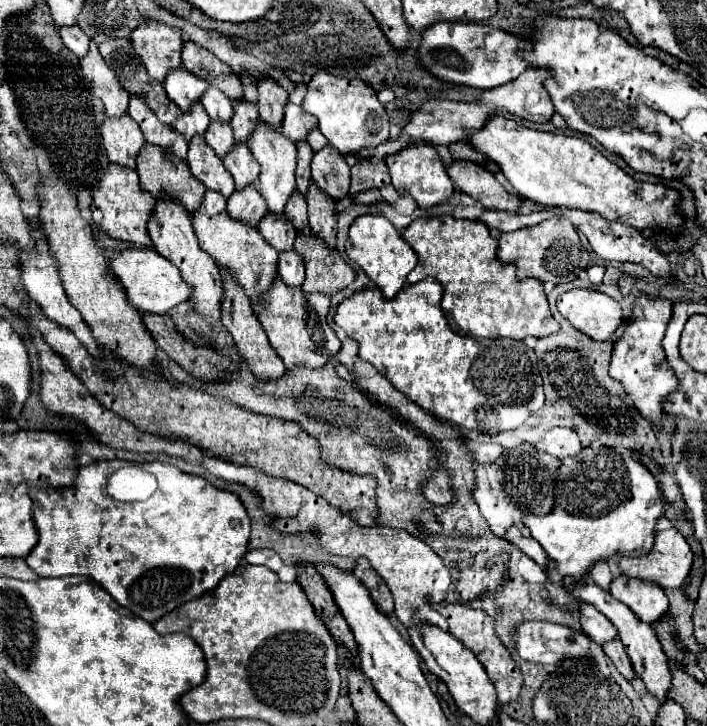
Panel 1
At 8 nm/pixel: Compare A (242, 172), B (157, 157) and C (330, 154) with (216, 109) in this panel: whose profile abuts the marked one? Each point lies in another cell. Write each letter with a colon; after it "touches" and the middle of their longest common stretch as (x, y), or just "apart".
A: apart
B: apart
C: apart

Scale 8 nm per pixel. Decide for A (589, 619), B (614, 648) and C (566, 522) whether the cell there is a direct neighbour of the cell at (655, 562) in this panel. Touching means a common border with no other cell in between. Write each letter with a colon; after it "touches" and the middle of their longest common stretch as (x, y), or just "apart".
A: apart
B: apart
C: touches (641, 553)

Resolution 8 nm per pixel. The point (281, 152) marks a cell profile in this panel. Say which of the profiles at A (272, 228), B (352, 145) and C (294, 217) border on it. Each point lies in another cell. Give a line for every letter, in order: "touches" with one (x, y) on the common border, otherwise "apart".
A: touches (274, 216)
B: apart
C: touches (287, 202)

